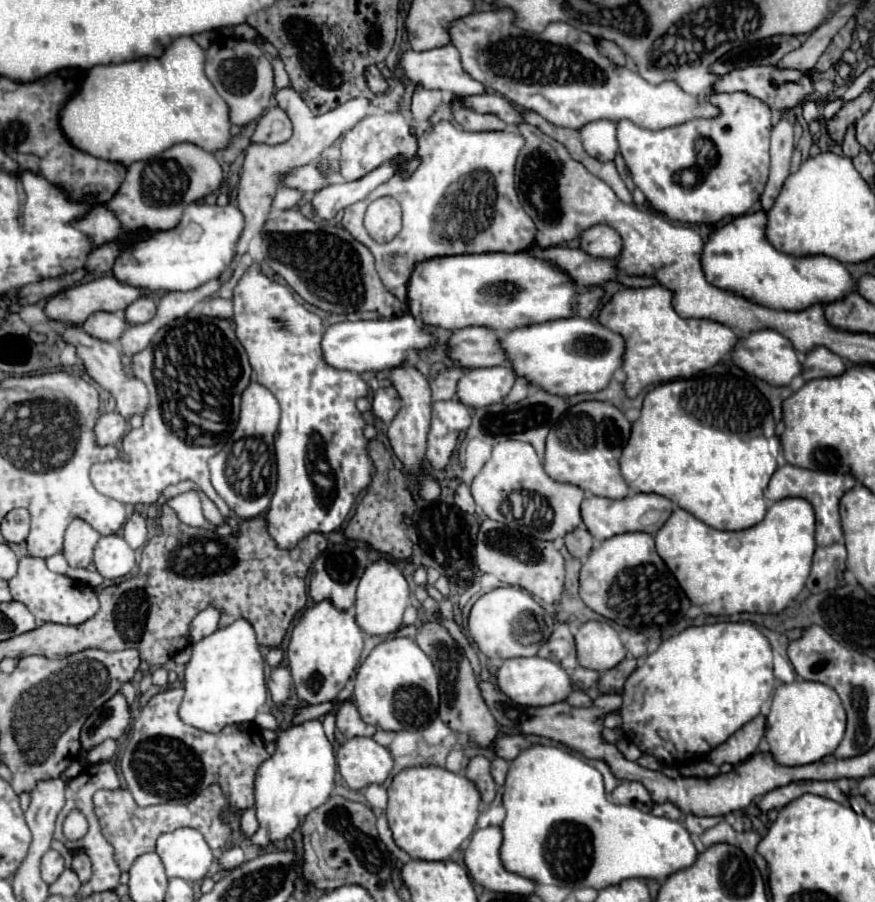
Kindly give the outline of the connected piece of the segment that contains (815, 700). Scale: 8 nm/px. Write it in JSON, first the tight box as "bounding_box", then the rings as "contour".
{"bounding_box":[765,680,845,766],"contour":[[[795,680],[775,690],[771,712],[767,716],[765,738],[773,758],[783,766],[801,766],[817,762],[835,752],[845,734],[845,710],[837,692],[821,682]]]}

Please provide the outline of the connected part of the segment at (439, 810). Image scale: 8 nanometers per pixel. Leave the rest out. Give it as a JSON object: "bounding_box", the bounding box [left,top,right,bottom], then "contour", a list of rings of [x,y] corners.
{"bounding_box":[385,766,481,860],"contour":[[[417,766],[401,770],[391,786],[385,810],[395,844],[413,860],[449,860],[449,856],[473,834],[481,796],[465,776],[439,766]]]}

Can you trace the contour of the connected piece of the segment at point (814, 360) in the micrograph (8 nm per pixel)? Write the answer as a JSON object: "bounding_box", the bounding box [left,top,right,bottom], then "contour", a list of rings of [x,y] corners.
{"bounding_box":[803,346,845,380],"contour":[[[819,346],[811,350],[805,360],[803,360],[803,378],[813,380],[813,378],[823,378],[823,376],[841,376],[845,372],[845,362],[831,350]]]}

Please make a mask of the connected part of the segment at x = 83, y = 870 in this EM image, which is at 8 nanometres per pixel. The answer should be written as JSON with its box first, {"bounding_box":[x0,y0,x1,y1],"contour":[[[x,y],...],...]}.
{"bounding_box":[73,856,91,882],"contour":[[[85,856],[73,858],[73,868],[75,868],[81,882],[89,882],[89,878],[91,878],[91,862],[89,862],[89,858],[85,858]]]}

